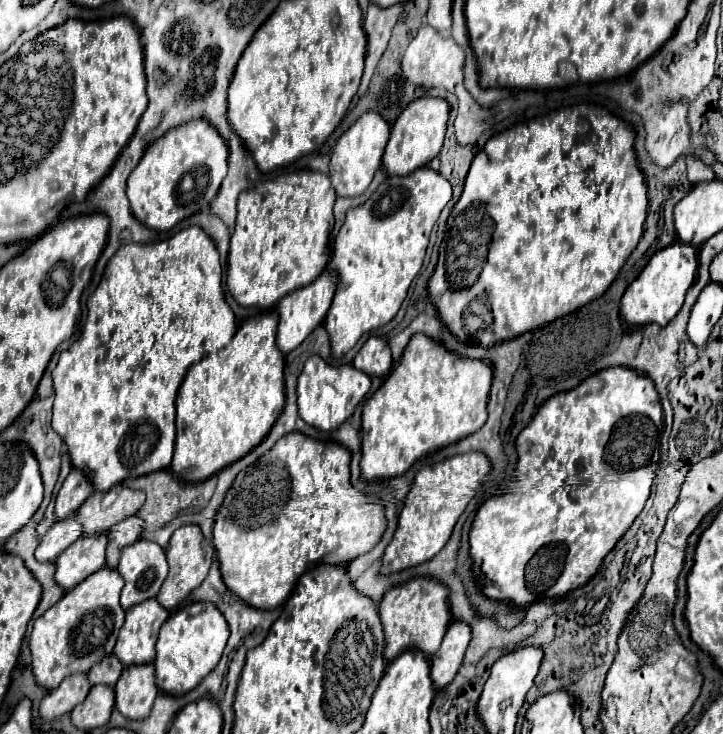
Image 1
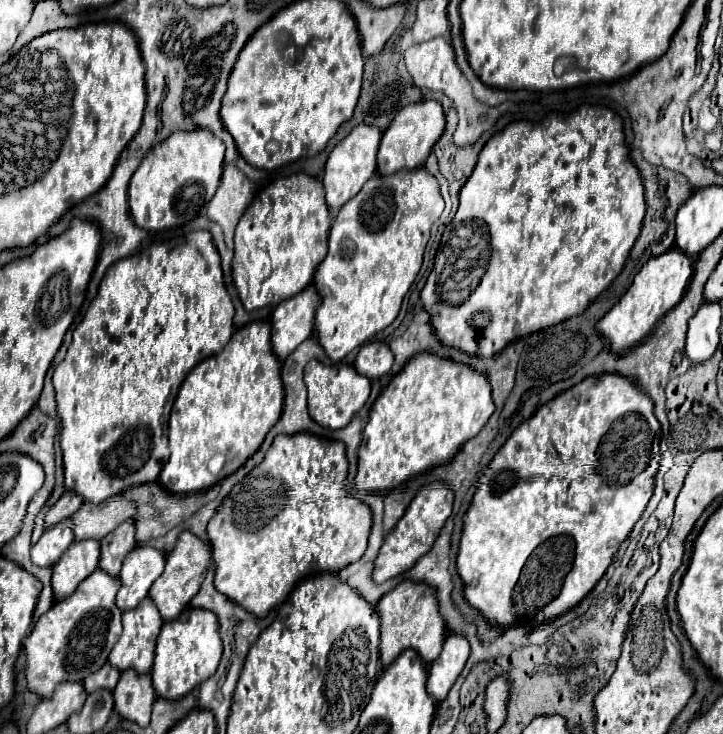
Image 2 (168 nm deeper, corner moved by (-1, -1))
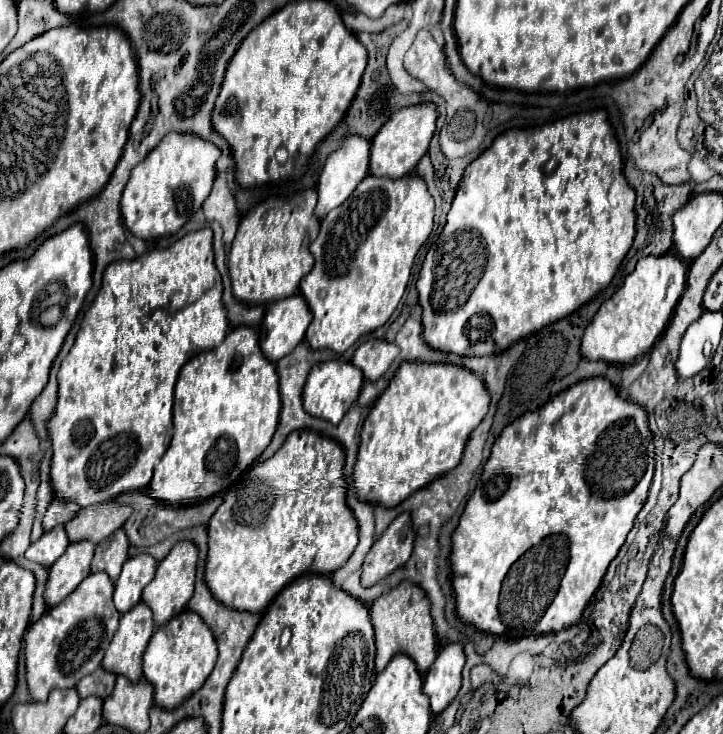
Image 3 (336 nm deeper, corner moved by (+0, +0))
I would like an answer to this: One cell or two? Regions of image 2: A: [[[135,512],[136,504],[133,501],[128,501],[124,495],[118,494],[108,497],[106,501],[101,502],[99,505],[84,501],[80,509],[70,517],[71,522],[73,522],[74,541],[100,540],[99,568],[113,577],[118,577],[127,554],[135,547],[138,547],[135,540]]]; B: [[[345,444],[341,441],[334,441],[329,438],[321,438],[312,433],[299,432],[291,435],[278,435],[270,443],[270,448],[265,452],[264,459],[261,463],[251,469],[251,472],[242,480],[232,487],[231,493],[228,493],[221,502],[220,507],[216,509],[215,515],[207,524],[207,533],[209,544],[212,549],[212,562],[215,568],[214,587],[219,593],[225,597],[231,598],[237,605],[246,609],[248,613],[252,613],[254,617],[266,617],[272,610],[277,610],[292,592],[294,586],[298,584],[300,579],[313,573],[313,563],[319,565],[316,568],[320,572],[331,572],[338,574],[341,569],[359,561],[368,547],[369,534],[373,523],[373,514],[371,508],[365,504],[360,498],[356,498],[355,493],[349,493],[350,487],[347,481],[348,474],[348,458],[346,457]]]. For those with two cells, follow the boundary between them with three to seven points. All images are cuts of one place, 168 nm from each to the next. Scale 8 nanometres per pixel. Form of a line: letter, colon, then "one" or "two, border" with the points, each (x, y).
A: two, border (133, 518), (131, 517), (121, 522), (99, 539)
B: one

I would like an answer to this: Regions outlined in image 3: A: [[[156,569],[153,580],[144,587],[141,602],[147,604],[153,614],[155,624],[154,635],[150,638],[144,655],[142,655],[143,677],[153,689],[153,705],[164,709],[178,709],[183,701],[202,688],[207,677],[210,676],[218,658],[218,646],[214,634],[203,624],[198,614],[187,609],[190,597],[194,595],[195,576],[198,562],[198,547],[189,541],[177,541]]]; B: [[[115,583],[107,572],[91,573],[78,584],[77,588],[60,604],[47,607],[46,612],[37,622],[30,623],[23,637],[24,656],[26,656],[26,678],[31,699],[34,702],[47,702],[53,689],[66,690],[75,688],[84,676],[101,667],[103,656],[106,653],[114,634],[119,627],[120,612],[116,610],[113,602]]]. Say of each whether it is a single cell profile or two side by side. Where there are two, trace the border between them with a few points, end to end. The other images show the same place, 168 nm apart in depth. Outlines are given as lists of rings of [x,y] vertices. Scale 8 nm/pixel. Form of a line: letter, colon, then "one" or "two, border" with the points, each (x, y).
A: two, border (186, 609), (179, 611), (164, 624), (156, 628)
B: one

